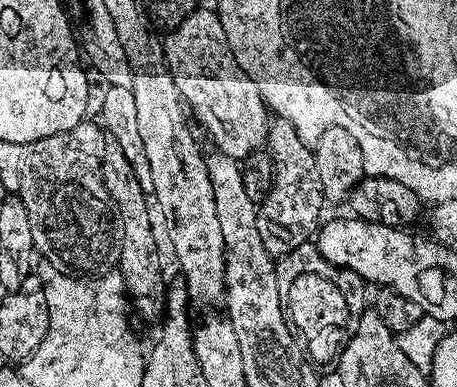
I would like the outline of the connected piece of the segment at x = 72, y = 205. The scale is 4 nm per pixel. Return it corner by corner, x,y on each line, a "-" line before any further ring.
84,120
60,134
22,145
17,195
27,209
34,251
62,275
96,275
112,269
121,257
123,226
117,218
101,176
101,148
105,134
98,123

